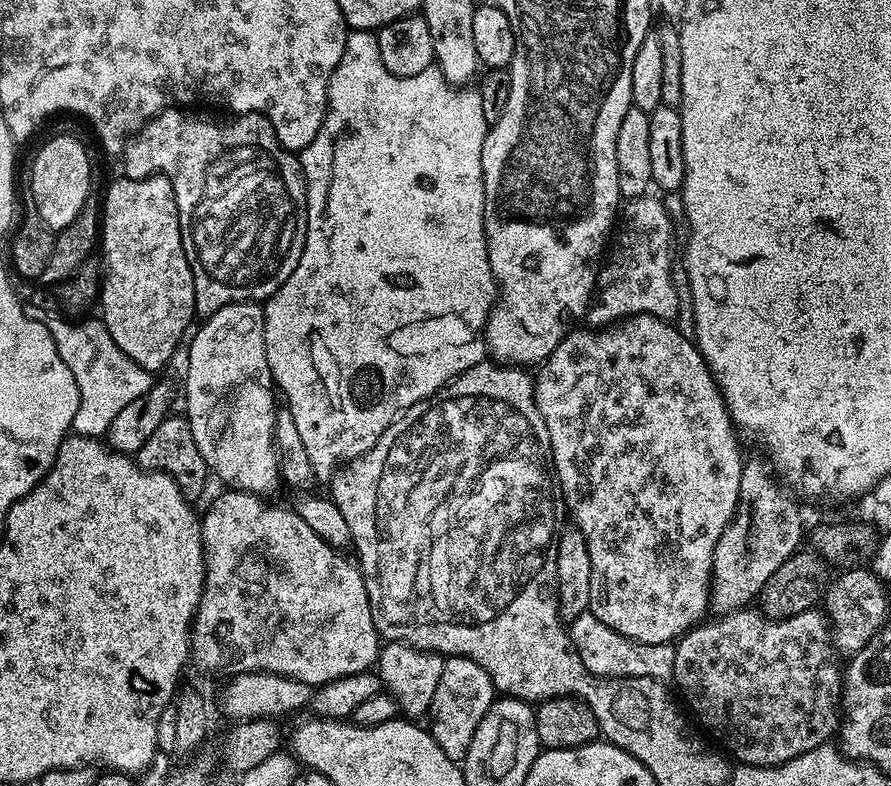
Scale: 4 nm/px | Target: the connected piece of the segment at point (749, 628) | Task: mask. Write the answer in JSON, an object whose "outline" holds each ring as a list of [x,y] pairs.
{"outline":[[[741,610],[713,621],[713,624],[696,624],[677,641],[671,677],[691,708],[700,715],[701,722],[733,757],[736,755],[740,759],[741,765],[776,768],[820,744],[829,743],[837,735],[842,668],[832,661],[834,646],[823,611],[813,610],[794,618],[769,620],[759,611]]]}

